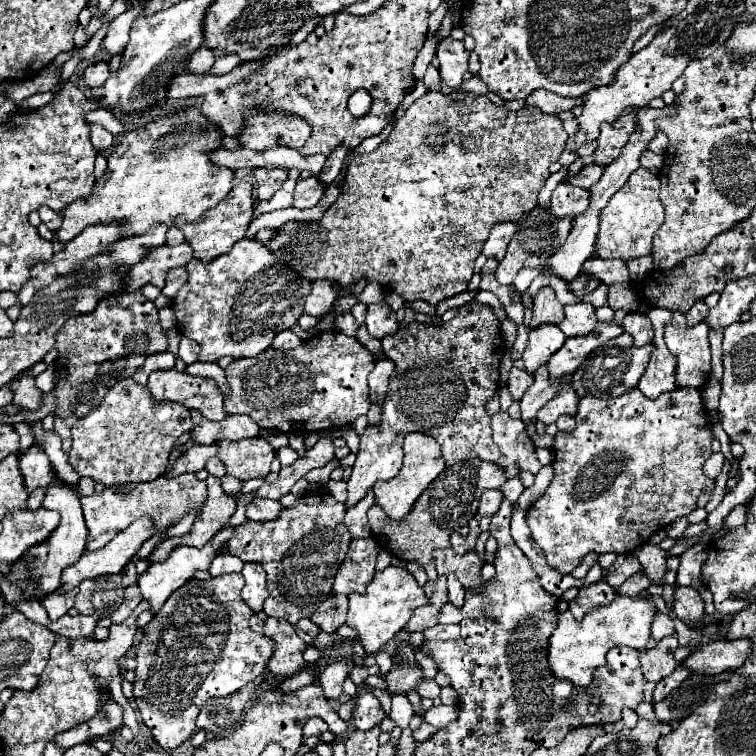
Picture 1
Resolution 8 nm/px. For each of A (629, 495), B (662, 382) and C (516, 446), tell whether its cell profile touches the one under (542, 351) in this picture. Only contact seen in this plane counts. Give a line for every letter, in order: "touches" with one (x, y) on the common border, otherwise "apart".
A: apart
B: apart
C: apart

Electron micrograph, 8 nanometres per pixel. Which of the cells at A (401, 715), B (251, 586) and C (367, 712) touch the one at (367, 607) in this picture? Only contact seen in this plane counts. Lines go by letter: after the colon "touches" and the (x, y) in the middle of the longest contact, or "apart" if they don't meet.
A: apart
B: apart
C: apart

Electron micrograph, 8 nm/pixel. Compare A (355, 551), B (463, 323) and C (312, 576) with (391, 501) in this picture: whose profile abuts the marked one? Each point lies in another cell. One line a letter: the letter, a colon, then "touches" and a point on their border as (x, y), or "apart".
A: apart
B: touches (403, 454)
C: apart

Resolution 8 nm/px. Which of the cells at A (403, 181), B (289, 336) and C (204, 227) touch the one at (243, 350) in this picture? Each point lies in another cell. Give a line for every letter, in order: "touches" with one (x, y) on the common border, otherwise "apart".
A: touches (287, 264)
B: touches (278, 333)
C: touches (220, 254)

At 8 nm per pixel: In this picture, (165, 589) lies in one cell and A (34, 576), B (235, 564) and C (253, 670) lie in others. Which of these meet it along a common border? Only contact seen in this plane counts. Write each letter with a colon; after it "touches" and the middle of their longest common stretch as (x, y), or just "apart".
A: apart
B: touches (210, 562)
C: touches (173, 592)

